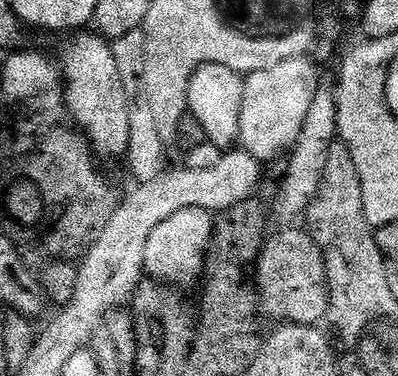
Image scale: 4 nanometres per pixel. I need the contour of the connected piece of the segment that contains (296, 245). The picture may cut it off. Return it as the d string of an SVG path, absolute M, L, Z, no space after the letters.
M286 229L263 244L254 265L260 283L260 299L273 322L292 325L315 325L328 313L328 290L325 265L320 248L307 230Z

